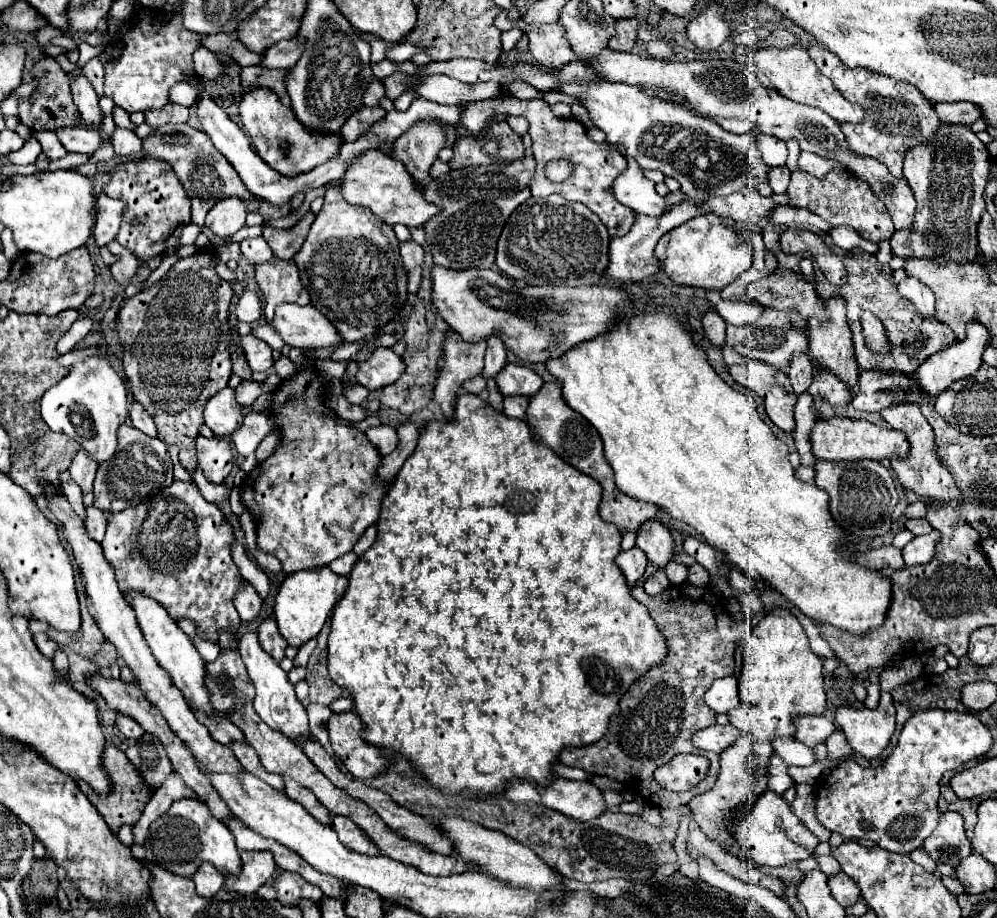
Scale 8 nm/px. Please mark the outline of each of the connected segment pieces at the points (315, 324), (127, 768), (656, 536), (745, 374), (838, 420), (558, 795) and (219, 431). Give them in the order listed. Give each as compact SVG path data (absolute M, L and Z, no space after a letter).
M284 303L276 307L272 327L290 347L322 349L338 343L338 333L314 305Z
M108 743L106 749L104 749L104 767L106 767L110 779L112 779L112 789L114 789L112 795L100 797L100 795L96 795L90 787L80 787L80 791L82 791L82 793L90 799L90 803L98 809L98 813L104 817L104 821L108 823L108 827L110 827L114 833L118 833L118 829L120 829L124 823L134 825L134 823L140 819L142 809L144 809L144 805L148 803L148 799L154 795L154 791L142 781L140 771L126 759L124 751L120 751L120 749L118 749L116 745L112 745L112 743Z
M648 521L640 527L636 535L636 547L640 547L648 561L660 569L664 569L676 553L676 543L668 525L660 521Z
M752 359L748 365L732 365L730 375L746 389L760 393L766 405L766 413L776 427L780 427L782 431L794 431L796 395L792 391L792 385L790 387L782 385L784 381L788 381L784 373L776 371L774 367L762 361Z
M832 417L826 421L818 421L812 429L812 447L814 457L826 459L826 461L844 461L844 459L892 459L892 457L908 457L910 443L904 433L878 427L864 419L848 419L848 417Z
M556 777L546 787L536 785L542 805L560 811L576 821L588 821L606 811L602 793L590 781L570 781Z
M224 387L204 407L204 421L218 437L228 437L240 423L240 405L234 399L234 389Z

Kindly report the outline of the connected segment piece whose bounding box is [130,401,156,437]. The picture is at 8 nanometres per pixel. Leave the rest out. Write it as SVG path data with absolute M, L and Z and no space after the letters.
M132 403L132 411L130 411L130 419L132 419L132 425L136 429L140 429L144 435L148 437L156 437L156 425L152 421L152 417L144 411L144 407L140 407L140 403Z

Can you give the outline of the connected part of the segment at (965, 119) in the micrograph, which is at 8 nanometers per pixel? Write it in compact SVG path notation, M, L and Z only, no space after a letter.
M958 101L958 103L936 103L936 115L944 123L964 123L972 125L976 119L980 119L980 109L970 101Z

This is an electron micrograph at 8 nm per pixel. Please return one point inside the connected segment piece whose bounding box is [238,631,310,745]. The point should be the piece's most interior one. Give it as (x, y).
(275, 701)

